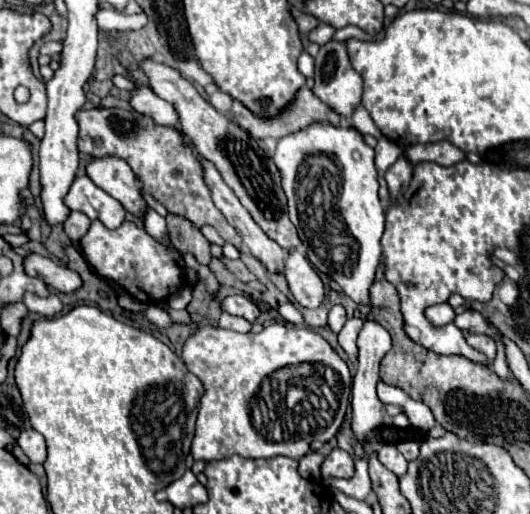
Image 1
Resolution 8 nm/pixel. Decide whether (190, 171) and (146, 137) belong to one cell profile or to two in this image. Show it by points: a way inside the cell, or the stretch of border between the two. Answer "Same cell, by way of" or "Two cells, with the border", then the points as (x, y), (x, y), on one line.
Same cell, by way of (165, 158)

